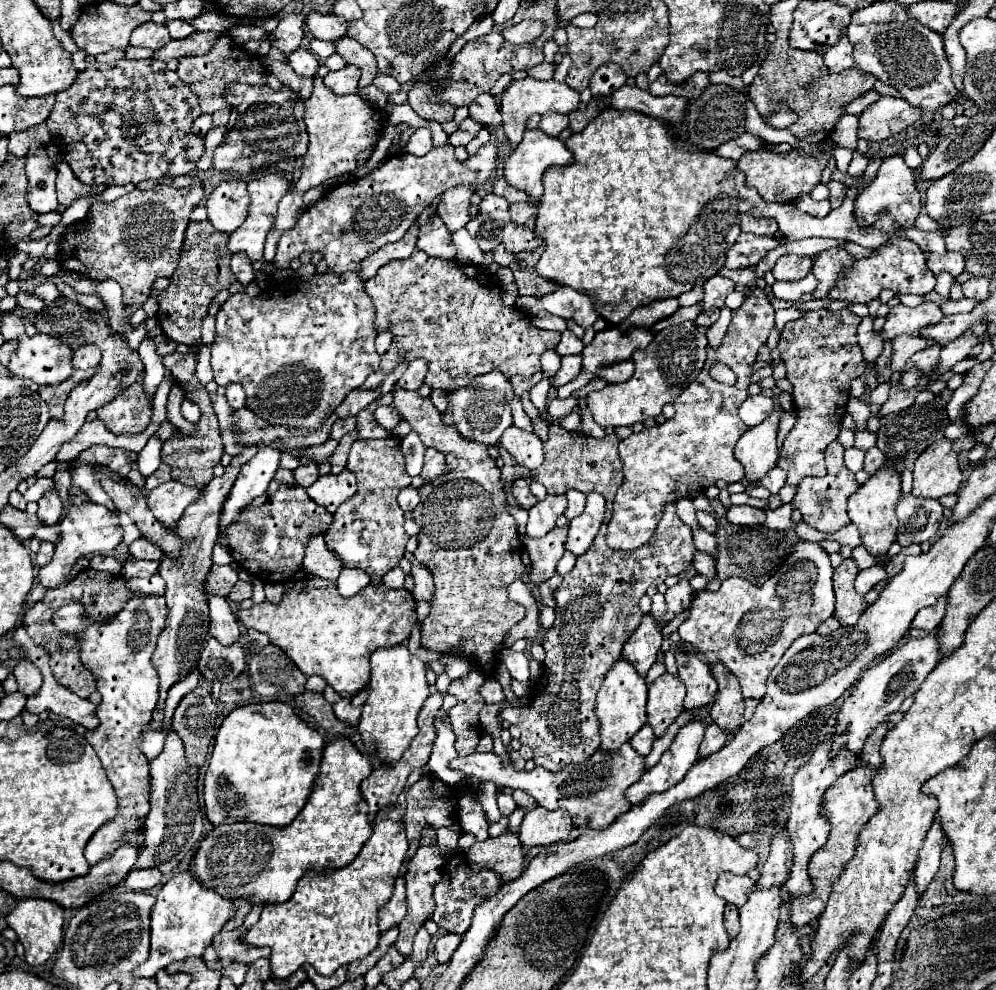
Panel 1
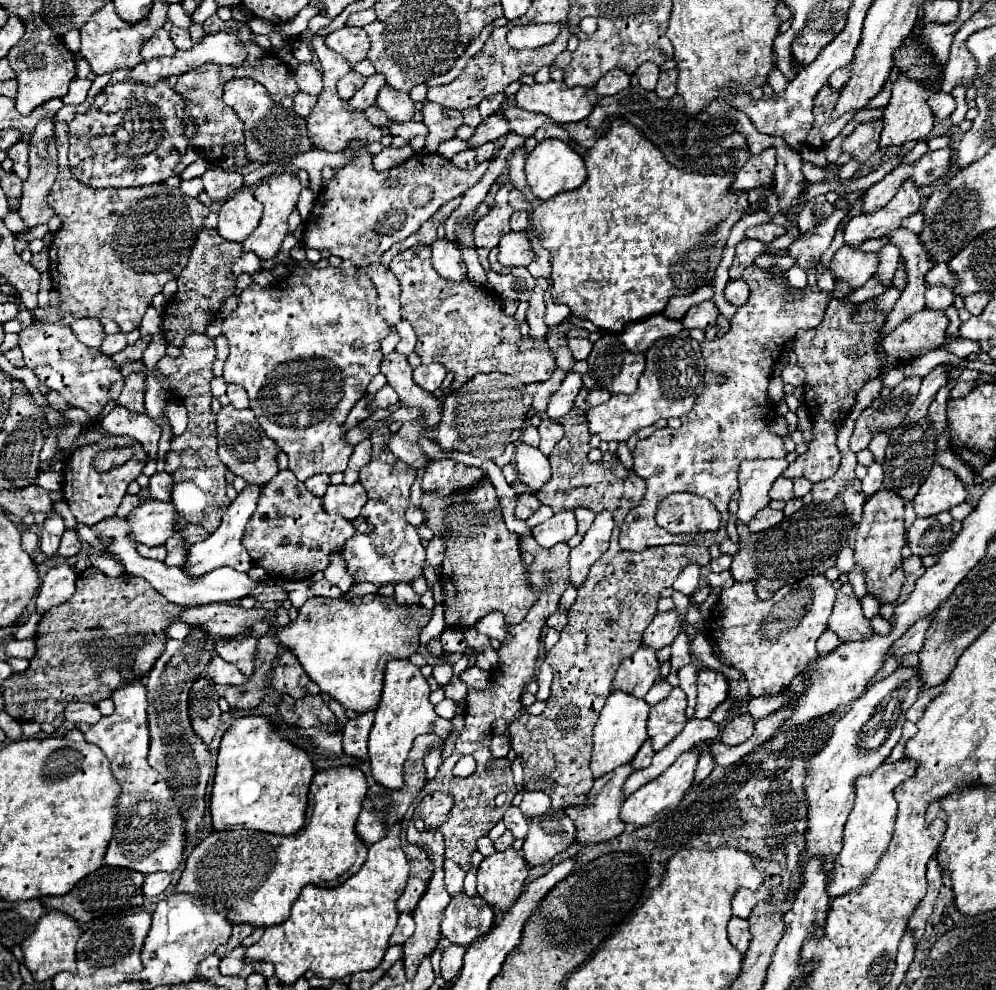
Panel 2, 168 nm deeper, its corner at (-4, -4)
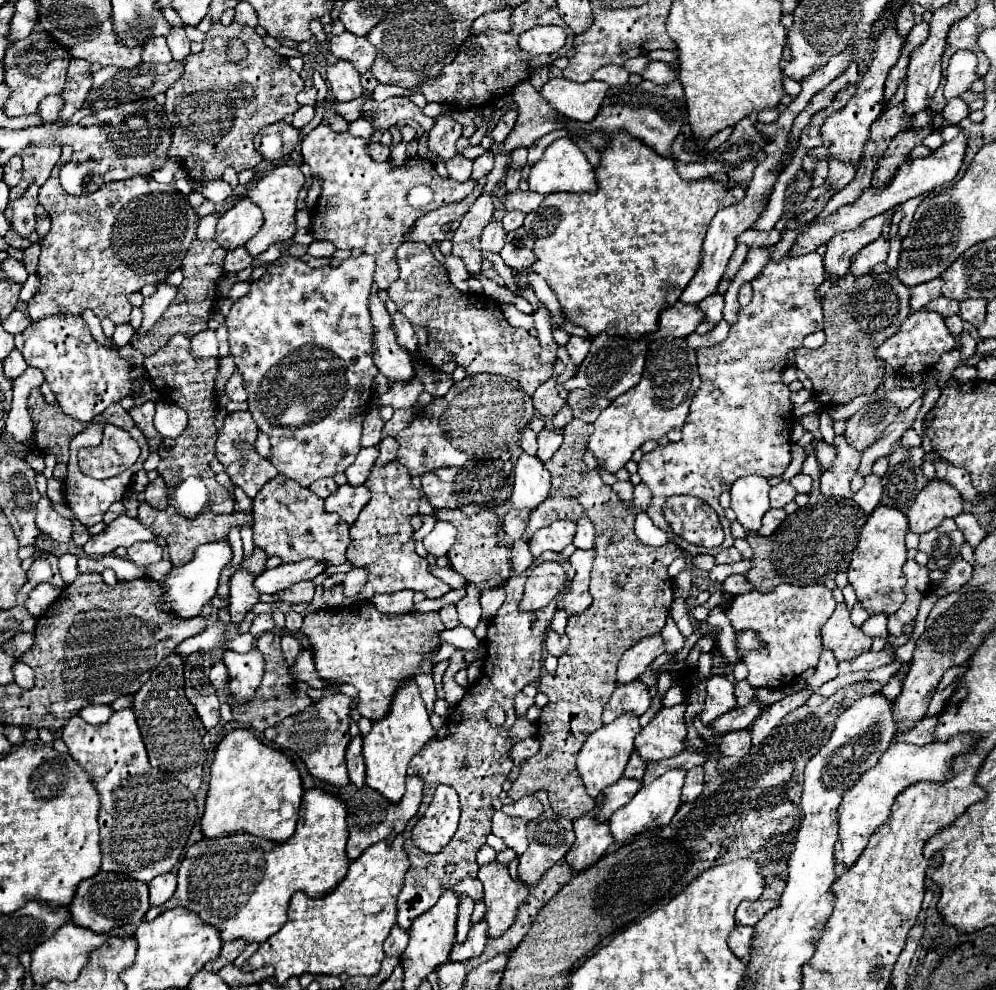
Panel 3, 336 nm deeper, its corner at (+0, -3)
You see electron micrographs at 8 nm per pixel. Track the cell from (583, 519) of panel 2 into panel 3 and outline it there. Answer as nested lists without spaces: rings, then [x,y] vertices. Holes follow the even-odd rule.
[[[579,518],[577,520],[577,534],[575,534],[573,544],[577,548],[589,550],[589,548],[593,548],[593,538],[595,538],[595,530],[593,530],[591,520],[589,518]]]

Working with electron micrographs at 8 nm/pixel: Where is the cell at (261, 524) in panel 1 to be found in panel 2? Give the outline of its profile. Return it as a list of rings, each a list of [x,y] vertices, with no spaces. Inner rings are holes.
[[[287,469],[279,471],[261,491],[257,511],[247,523],[243,547],[251,555],[253,565],[263,567],[269,577],[279,581],[305,581],[313,573],[323,571],[331,551],[341,551],[343,543],[355,533],[351,521],[327,515],[321,499],[305,489],[305,485]]]

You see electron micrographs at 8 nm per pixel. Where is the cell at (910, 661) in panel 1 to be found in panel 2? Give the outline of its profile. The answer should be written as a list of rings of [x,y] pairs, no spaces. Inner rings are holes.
[[[899,667],[895,669],[891,675],[887,675],[883,681],[879,683],[871,683],[861,697],[857,697],[851,705],[851,709],[835,723],[833,727],[833,735],[829,739],[829,743],[807,761],[807,779],[805,779],[805,795],[807,795],[807,803],[809,803],[809,811],[807,811],[807,833],[805,833],[805,853],[807,855],[821,855],[823,857],[823,869],[831,871],[833,867],[833,857],[839,853],[841,849],[841,833],[843,833],[843,825],[847,821],[847,815],[851,811],[853,799],[855,799],[855,781],[861,775],[873,773],[883,759],[891,753],[891,749],[897,745],[897,741],[901,739],[901,729],[905,723],[905,713],[907,709],[917,701],[917,695],[923,687],[923,681],[919,677],[919,669],[917,667]]]

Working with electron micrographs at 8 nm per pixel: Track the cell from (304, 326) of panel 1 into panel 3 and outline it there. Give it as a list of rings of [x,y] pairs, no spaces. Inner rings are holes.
[[[283,254],[279,260],[267,266],[267,272],[251,284],[251,290],[239,298],[227,316],[227,326],[229,326],[229,344],[231,344],[231,354],[235,358],[237,370],[241,370],[243,380],[245,380],[245,390],[249,394],[249,412],[253,420],[257,422],[259,430],[263,430],[271,438],[271,454],[269,462],[279,470],[279,474],[299,482],[301,486],[311,486],[315,480],[321,478],[331,478],[337,472],[345,472],[353,462],[355,456],[361,448],[361,424],[365,418],[373,400],[373,378],[377,376],[377,366],[373,364],[371,358],[371,340],[373,340],[373,328],[371,328],[371,316],[369,316],[369,294],[371,294],[371,282],[373,282],[373,272],[375,272],[375,260],[373,256],[361,254],[359,258],[349,258],[341,262],[339,266],[321,266],[321,268],[309,268],[301,258],[295,258],[291,254]]]

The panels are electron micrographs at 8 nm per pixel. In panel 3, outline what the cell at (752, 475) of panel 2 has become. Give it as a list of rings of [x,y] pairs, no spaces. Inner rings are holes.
[[[745,476],[731,486],[731,508],[747,532],[757,534],[761,518],[769,510],[769,482],[763,476]]]

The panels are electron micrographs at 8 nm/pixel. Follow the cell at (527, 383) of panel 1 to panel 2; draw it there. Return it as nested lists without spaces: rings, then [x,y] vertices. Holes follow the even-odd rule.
[[[557,369],[551,379],[543,381],[543,383],[529,383],[529,385],[525,385],[525,389],[527,389],[527,391],[531,393],[531,397],[533,397],[533,409],[535,409],[535,411],[543,413],[543,411],[547,409],[547,401],[549,401],[549,397],[555,393],[555,389],[559,389],[563,377],[565,377],[565,371]]]

